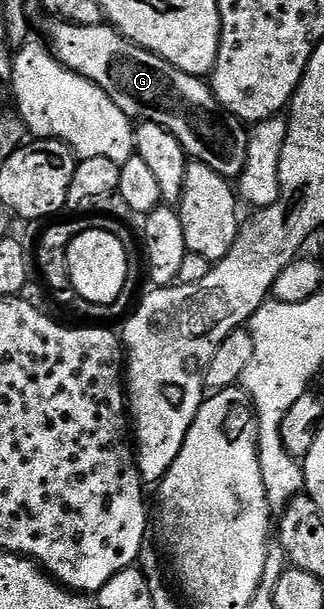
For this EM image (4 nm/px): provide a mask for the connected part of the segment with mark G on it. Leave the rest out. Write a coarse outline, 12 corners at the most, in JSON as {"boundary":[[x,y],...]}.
{"boundary":[[50,21],[44,39],[130,120],[234,181],[247,124],[205,78],[105,22]]}

